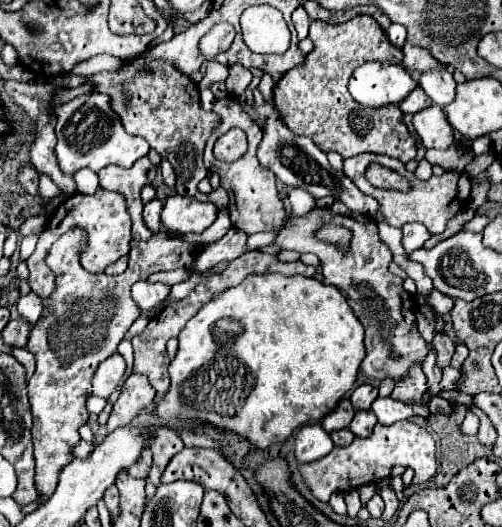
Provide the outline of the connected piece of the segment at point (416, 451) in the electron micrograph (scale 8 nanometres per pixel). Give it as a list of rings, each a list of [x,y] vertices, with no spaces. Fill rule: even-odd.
[[[398,421],[388,427],[378,423],[370,437],[366,437],[366,439],[356,437],[348,447],[334,447],[324,459],[306,463],[306,465],[298,465],[298,471],[304,479],[304,483],[308,485],[308,489],[312,491],[312,495],[318,501],[328,503],[332,493],[346,493],[346,491],[358,489],[362,485],[368,485],[368,483],[378,483],[380,479],[390,475],[390,469],[394,465],[412,467],[414,485],[430,481],[436,473],[436,443],[434,443],[432,435],[424,427],[420,427],[412,421]]]

